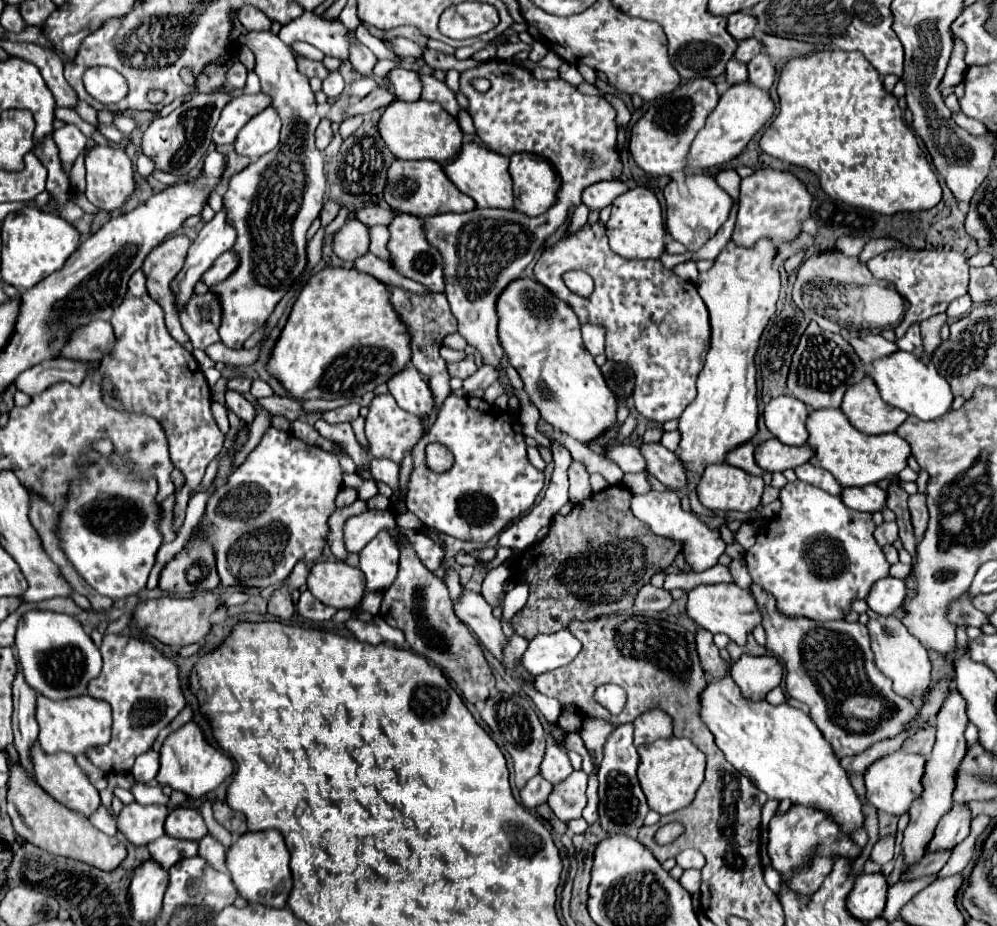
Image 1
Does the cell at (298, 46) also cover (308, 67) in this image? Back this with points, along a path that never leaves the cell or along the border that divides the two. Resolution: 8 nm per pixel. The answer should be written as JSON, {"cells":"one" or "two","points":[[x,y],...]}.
{"cells":"two","points":[[293,52],[297,53],[298,55],[301,55],[302,57],[313,59],[314,61],[322,61]]}

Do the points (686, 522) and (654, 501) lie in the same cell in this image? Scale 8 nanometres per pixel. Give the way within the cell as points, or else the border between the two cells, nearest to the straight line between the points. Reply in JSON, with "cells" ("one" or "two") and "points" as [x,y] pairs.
{"cells":"one","points":[[659,510]]}

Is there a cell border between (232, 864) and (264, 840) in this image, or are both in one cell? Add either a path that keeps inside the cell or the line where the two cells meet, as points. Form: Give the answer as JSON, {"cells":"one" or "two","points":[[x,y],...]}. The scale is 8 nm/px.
{"cells":"one","points":[[250,845]]}

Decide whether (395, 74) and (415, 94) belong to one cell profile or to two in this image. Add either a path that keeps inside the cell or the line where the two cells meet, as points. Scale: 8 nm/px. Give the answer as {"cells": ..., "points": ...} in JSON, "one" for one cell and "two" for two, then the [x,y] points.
{"cells":"one","points":[[403,86]]}

